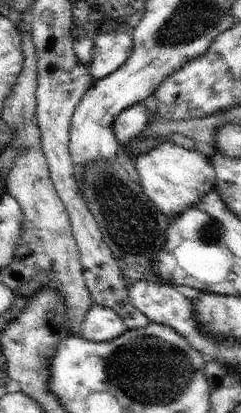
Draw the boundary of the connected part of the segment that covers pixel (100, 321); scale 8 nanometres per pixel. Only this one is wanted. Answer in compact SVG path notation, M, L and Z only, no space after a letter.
M94 303L84 315L78 335L88 340L106 342L118 338L127 330L124 321L114 311Z

